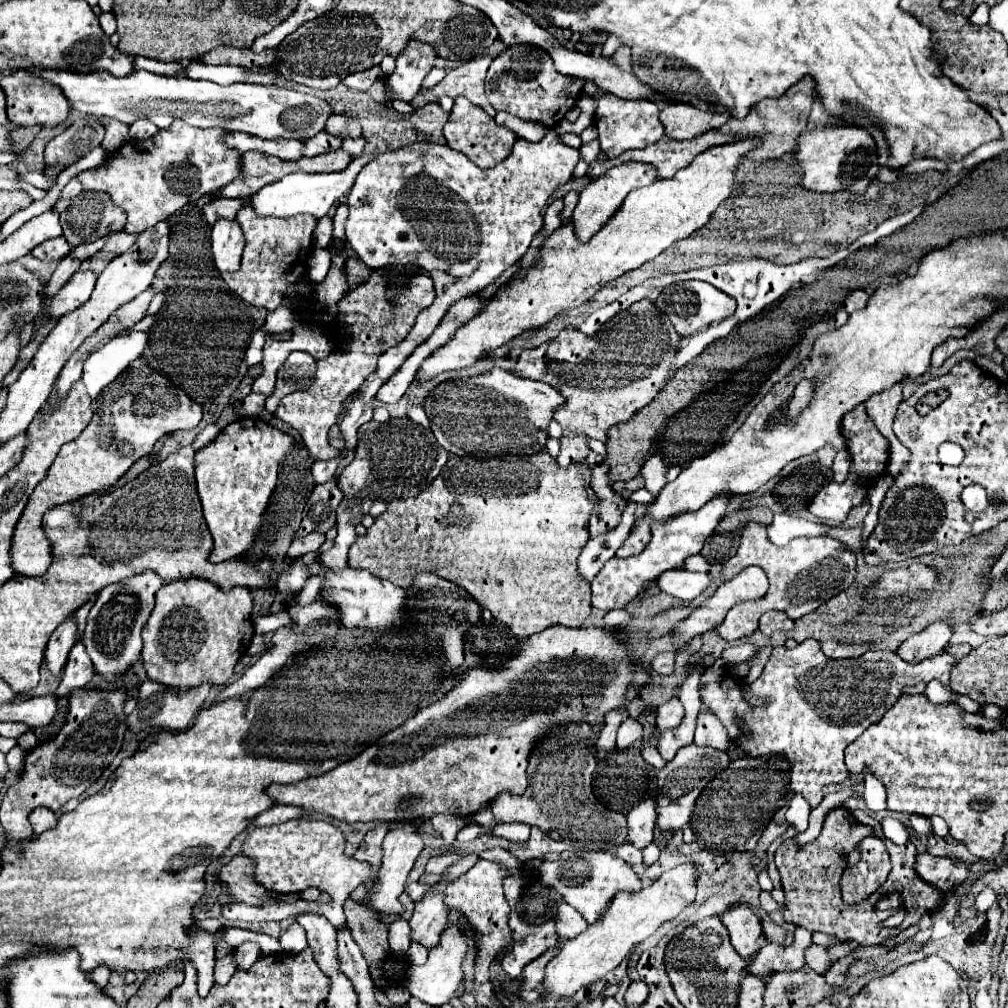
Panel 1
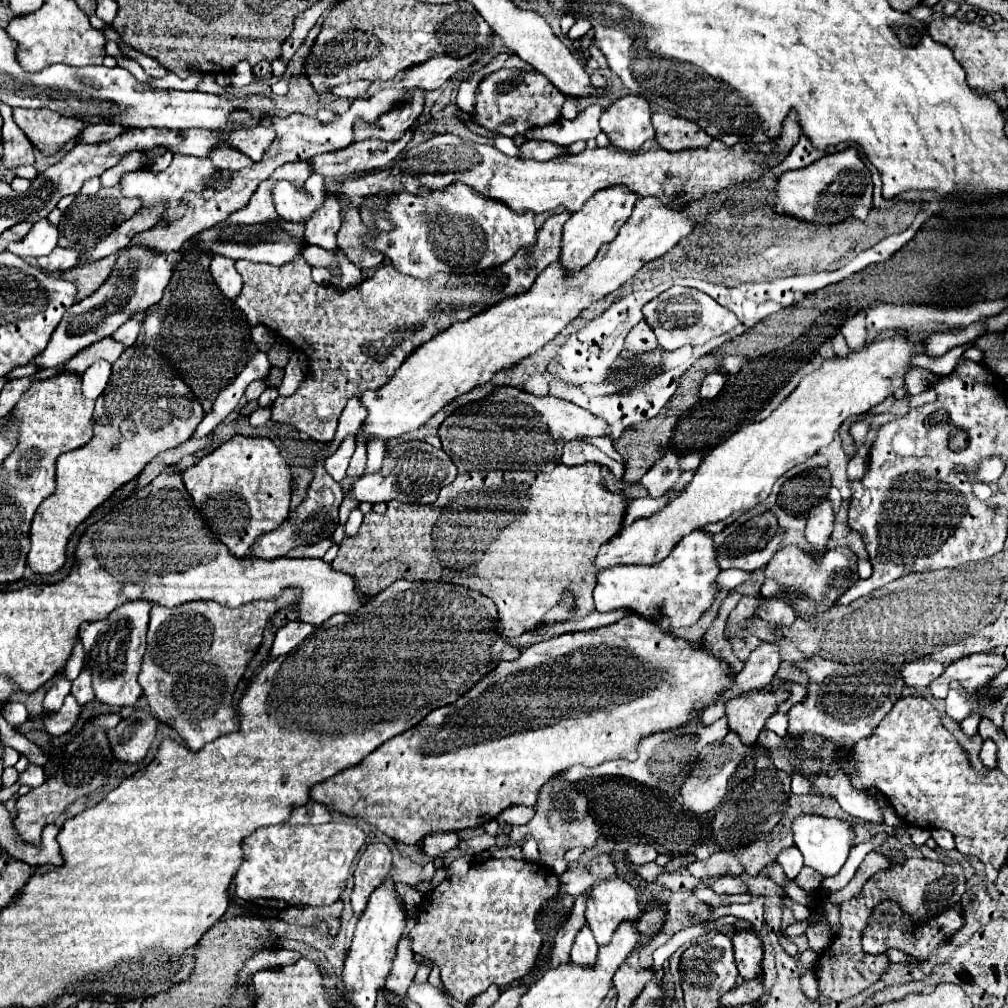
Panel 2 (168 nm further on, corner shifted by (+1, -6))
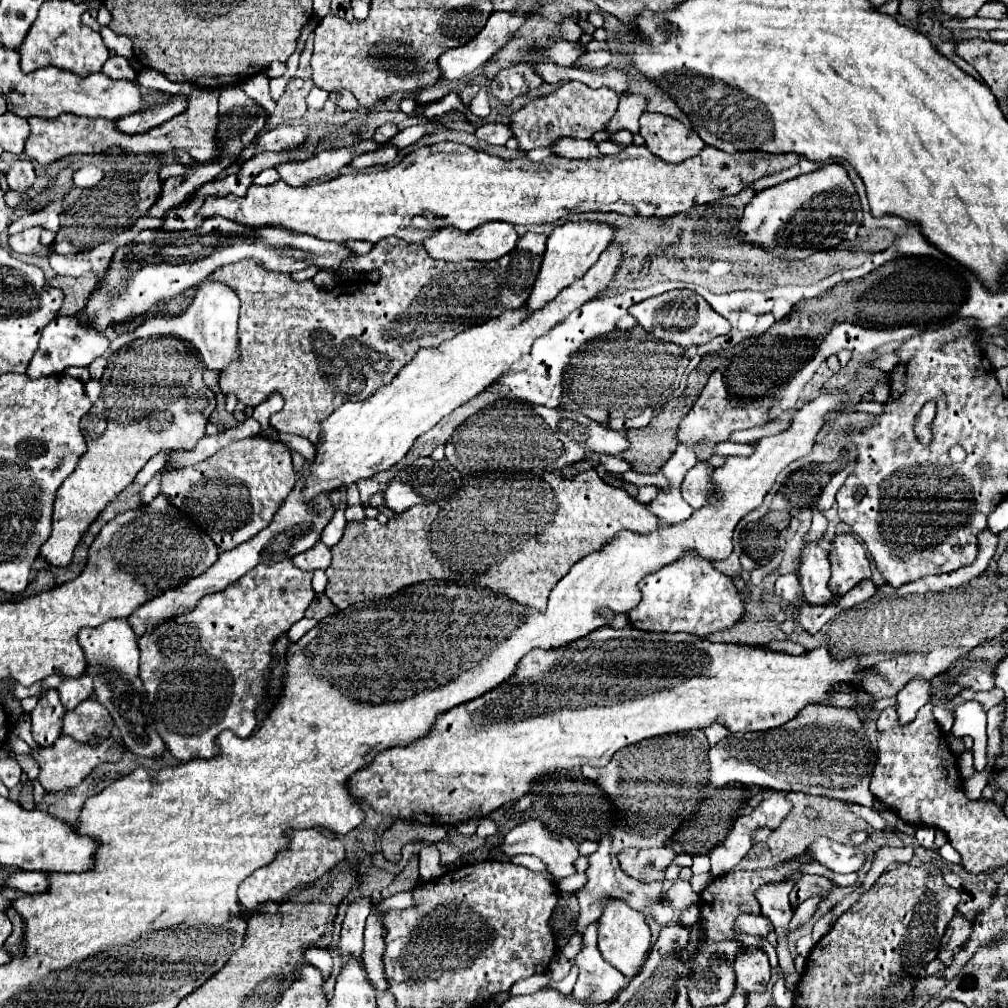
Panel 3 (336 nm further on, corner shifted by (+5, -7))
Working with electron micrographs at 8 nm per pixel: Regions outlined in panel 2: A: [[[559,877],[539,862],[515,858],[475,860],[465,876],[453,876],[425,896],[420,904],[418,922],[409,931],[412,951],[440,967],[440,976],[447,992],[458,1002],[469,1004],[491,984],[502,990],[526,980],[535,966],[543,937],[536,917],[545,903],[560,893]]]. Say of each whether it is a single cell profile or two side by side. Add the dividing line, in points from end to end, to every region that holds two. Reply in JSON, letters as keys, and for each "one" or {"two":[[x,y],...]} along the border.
{"A":"one"}

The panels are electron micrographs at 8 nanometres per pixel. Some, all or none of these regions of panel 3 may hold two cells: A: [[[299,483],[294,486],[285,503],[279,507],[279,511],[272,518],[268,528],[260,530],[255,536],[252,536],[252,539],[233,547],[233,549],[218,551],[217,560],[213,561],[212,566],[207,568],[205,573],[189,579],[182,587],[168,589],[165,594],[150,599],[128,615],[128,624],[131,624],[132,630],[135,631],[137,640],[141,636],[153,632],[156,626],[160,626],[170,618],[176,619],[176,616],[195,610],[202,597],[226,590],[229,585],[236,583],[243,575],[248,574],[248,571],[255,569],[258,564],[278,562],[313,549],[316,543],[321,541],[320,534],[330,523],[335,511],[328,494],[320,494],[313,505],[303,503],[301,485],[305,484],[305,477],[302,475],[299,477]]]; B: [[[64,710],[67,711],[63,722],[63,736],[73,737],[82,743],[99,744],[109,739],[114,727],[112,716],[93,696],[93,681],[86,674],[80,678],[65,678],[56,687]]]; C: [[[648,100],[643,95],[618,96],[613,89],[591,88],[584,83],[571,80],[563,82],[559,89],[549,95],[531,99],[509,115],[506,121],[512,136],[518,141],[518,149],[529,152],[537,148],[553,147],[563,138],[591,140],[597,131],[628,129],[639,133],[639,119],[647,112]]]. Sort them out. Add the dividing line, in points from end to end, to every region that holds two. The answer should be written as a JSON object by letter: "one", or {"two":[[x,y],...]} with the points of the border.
{"A":"one","B":{"two":[[92,696],[79,703],[67,711]]},"C":{"two":[[619,96],[616,110],[607,122],[605,130]]}}

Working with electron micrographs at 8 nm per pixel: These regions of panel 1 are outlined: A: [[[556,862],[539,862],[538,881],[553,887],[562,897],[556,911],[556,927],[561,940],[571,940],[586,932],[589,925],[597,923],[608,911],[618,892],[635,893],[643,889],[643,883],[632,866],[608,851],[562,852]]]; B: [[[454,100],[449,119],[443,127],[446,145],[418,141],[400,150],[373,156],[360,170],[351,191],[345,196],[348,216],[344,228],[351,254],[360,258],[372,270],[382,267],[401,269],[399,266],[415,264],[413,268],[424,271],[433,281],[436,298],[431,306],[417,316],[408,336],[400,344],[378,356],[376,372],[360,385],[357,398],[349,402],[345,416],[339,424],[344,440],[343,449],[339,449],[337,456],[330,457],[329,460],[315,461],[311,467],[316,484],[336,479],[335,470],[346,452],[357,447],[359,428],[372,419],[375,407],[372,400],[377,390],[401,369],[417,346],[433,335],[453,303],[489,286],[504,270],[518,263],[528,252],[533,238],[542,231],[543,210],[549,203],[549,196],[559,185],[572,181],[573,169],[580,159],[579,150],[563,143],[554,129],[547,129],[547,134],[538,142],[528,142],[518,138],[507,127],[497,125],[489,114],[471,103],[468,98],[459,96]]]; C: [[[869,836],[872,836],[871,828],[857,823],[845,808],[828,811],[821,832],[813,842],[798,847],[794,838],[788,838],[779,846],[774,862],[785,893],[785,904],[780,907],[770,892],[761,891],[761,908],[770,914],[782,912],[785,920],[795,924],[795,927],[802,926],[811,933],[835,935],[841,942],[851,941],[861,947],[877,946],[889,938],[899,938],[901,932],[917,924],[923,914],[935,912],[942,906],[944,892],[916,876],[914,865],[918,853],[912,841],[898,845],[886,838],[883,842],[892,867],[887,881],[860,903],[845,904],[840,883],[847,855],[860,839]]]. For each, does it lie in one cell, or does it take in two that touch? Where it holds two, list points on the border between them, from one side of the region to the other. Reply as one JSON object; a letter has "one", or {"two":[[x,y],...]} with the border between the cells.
{"A":{"two":[[562,901],[564,900],[569,903],[590,924]]},"B":{"two":[[518,138],[506,157],[492,167],[487,168],[481,168],[460,151],[446,145]]},"C":"one"}

